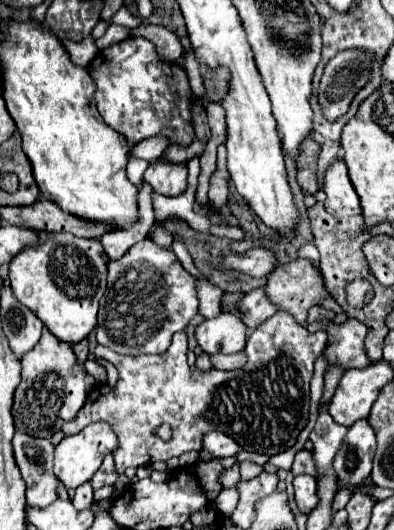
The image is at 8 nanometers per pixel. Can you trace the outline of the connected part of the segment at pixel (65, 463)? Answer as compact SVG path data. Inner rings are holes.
M95 422L85 426L81 432L73 436L65 436L57 448L55 448L55 474L59 474L59 480L65 484L65 488L77 488L83 482L91 480L93 474L103 464L103 458L107 454L113 454L113 450L119 446L119 438L115 436L111 424L107 422Z

